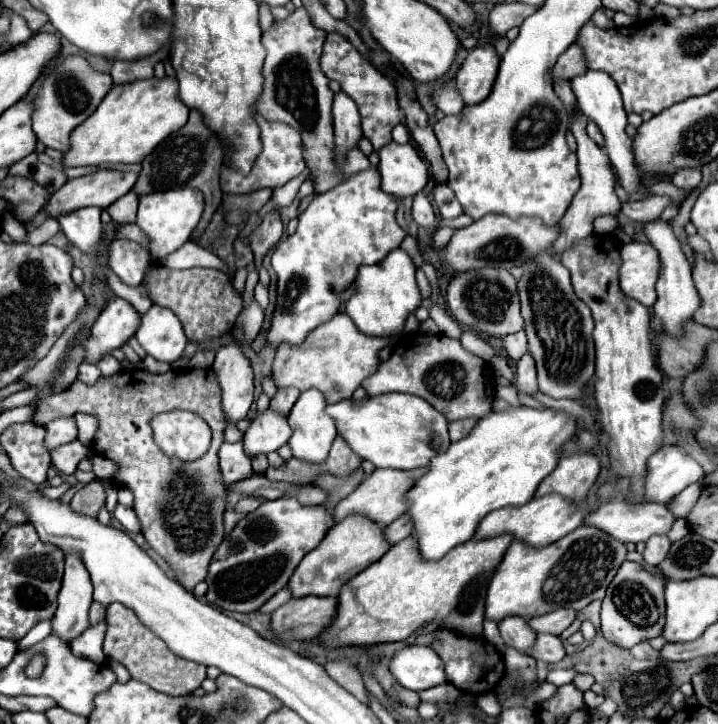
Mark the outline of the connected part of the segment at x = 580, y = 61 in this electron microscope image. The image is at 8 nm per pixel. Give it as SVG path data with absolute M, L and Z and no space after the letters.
M572 44L564 54L558 56L554 68L552 68L552 76L554 78L562 78L562 80L570 80L576 74L582 74L586 70L586 62L582 56L580 46Z

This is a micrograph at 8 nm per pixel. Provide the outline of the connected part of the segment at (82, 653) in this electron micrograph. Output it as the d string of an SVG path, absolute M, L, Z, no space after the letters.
M100 622L96 626L86 628L78 638L74 638L70 642L70 648L76 656L80 658L88 658L96 664L102 664L106 660L104 652L102 652L102 640L104 640L104 632L106 632L106 622Z

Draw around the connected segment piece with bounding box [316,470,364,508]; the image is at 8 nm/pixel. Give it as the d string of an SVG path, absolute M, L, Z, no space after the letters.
M358 470L358 472L354 472L350 478L332 478L332 476L328 476L328 474L324 474L320 480L316 480L318 482L318 486L324 490L324 492L328 492L330 496L330 500L328 502L324 502L324 508L332 508L334 506L334 502L338 502L340 498L346 498L360 482L362 482L362 470Z

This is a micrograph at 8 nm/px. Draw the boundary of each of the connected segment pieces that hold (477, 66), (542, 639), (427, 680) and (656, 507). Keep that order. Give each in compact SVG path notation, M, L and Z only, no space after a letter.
M488 44L478 46L468 54L456 74L456 88L466 106L480 104L480 100L488 98L498 74L498 62L500 58Z
M538 634L536 646L532 648L532 658L536 660L544 660L544 662L560 662L560 658L564 656L564 646L560 636L552 636L552 634Z
M408 646L396 652L390 664L394 678L408 690L420 692L446 684L444 662L432 646Z
M620 500L606 502L606 504L598 506L596 510L590 510L584 516L586 526L594 526L594 528L606 532L608 536L620 540L620 542L632 542L632 544L644 542L652 534L666 534L670 530L672 522L674 522L674 516L668 512L668 508L664 504L644 504L644 506L638 504L638 506L632 506L632 504L626 504L626 502L620 502Z

